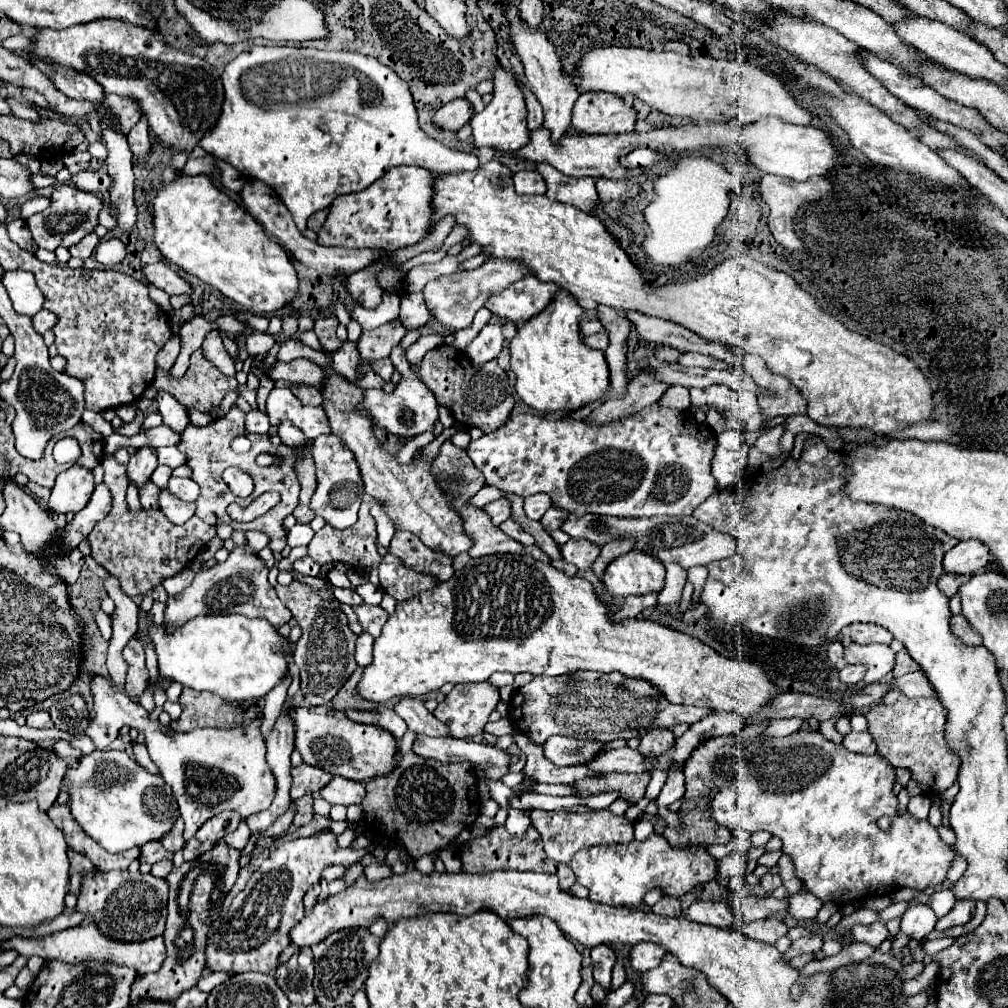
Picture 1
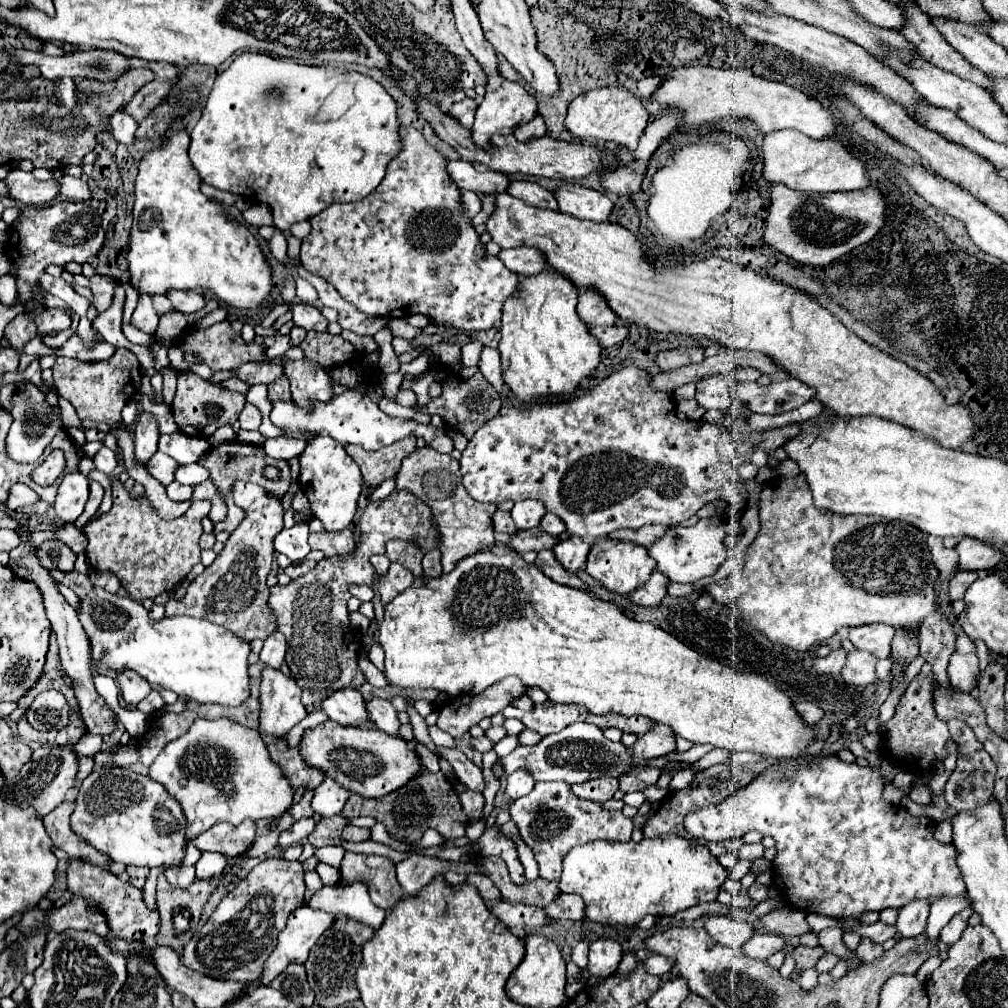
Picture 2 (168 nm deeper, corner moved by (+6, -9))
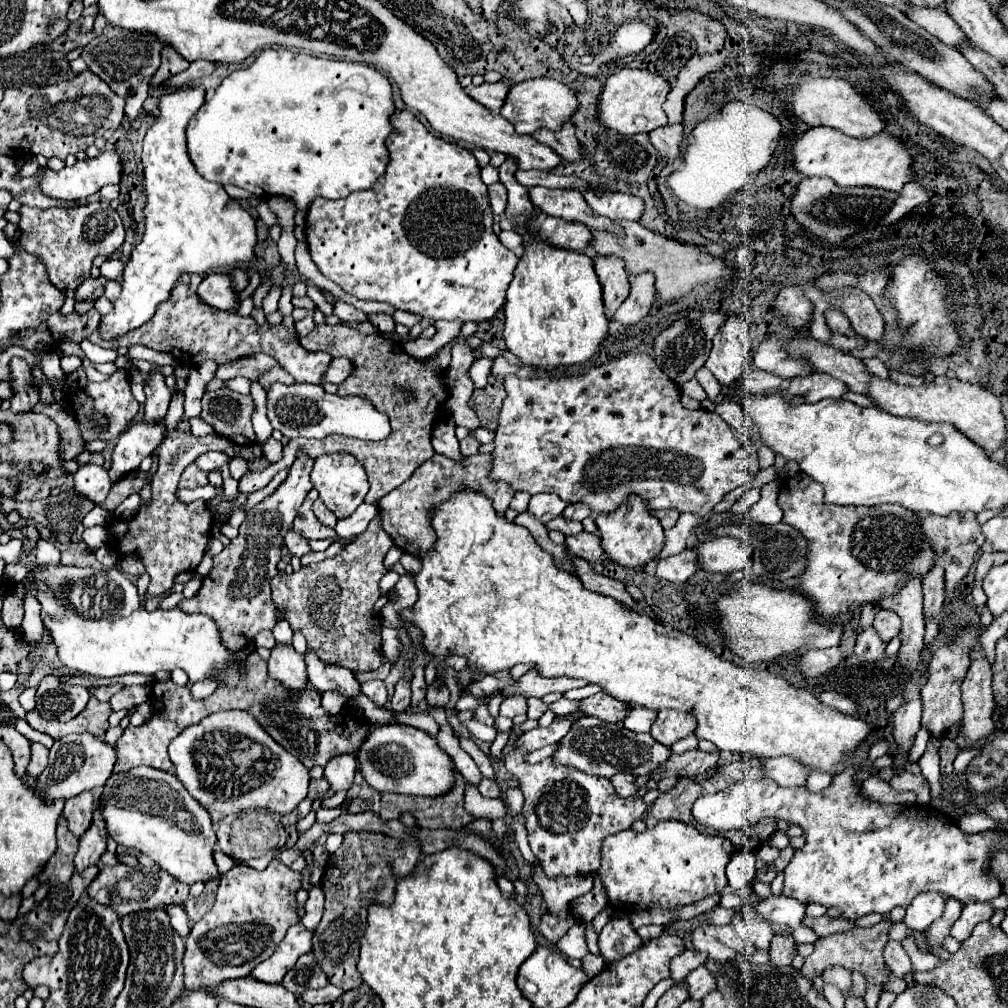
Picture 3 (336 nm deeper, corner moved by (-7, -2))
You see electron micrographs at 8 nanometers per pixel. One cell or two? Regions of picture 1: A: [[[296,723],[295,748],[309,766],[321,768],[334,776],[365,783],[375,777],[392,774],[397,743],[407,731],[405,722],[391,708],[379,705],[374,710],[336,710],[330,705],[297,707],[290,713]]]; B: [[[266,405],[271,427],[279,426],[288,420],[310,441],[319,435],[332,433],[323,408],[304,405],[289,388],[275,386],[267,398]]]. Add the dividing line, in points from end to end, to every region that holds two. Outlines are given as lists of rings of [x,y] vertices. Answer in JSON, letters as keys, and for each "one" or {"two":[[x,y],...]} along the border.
{"A":{"two":[[343,712],[352,720],[377,725],[386,729],[398,740]]},"B":"one"}

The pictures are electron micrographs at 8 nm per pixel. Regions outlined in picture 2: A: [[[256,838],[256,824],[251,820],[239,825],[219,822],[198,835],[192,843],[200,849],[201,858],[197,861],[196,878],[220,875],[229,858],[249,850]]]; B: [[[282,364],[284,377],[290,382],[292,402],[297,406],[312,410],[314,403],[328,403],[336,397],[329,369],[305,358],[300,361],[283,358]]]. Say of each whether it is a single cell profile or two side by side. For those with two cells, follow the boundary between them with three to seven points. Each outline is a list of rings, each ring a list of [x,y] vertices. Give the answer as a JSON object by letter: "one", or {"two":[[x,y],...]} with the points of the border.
{"A":{"two":[[201,852],[203,850],[218,851],[228,858]]},"B":"one"}

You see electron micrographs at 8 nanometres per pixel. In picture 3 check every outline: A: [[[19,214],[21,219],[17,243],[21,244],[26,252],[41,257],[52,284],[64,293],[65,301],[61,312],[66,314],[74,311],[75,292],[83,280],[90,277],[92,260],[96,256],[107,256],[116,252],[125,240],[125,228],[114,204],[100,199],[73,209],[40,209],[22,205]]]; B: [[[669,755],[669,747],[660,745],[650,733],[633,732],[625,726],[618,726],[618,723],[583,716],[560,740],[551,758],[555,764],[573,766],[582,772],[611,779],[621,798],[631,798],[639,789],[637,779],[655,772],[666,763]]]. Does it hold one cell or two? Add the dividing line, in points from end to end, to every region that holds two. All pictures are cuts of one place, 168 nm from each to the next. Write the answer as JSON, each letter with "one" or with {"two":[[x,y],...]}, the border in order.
{"A":"one","B":{"two":[[637,778],[631,773],[620,772],[616,773],[611,779]]}}

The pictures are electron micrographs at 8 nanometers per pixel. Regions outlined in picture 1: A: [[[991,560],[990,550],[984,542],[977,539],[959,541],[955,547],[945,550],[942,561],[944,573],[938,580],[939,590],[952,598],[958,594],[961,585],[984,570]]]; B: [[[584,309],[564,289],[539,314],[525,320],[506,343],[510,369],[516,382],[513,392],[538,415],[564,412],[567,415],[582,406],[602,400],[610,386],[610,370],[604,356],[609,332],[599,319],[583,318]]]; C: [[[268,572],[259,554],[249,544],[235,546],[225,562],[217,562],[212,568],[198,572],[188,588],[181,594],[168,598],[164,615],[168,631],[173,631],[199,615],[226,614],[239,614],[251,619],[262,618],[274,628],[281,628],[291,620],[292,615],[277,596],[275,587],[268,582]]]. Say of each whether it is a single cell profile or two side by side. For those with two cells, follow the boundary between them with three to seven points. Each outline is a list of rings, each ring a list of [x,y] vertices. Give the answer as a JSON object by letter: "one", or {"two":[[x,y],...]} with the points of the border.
{"A":{"two":[[944,572],[958,573],[971,575]]},"B":{"two":[[583,318],[579,323],[583,342],[603,352]]},"C":"one"}

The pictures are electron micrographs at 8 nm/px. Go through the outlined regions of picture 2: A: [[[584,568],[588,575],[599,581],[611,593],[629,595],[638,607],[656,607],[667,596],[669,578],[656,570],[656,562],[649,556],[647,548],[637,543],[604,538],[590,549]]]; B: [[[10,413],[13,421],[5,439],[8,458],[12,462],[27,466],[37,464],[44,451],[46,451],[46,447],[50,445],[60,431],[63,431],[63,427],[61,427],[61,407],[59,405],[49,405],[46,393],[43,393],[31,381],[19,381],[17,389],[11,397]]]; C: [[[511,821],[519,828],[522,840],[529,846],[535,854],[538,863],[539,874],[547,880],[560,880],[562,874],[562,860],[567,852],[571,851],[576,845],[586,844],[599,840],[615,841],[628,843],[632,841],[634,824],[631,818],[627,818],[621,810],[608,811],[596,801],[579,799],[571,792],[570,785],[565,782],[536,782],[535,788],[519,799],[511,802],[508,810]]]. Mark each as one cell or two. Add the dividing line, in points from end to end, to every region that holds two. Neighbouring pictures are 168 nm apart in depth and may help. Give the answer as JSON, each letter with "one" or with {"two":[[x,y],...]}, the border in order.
{"A":{"two":[[655,569],[648,579],[629,595]]},"B":"one","C":"one"}

